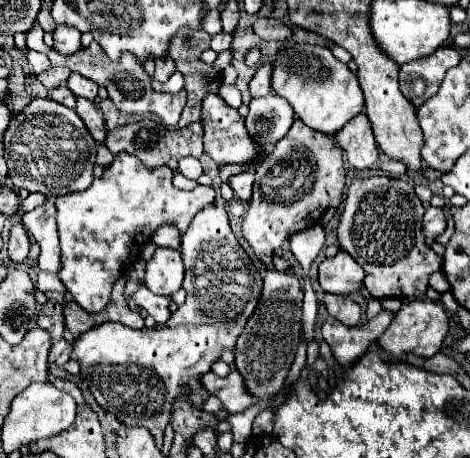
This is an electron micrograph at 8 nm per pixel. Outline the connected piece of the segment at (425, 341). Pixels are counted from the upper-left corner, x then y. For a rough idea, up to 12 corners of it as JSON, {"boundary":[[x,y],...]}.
{"boundary":[[432,300],[402,304],[378,338],[388,360],[438,354],[448,316]]}

